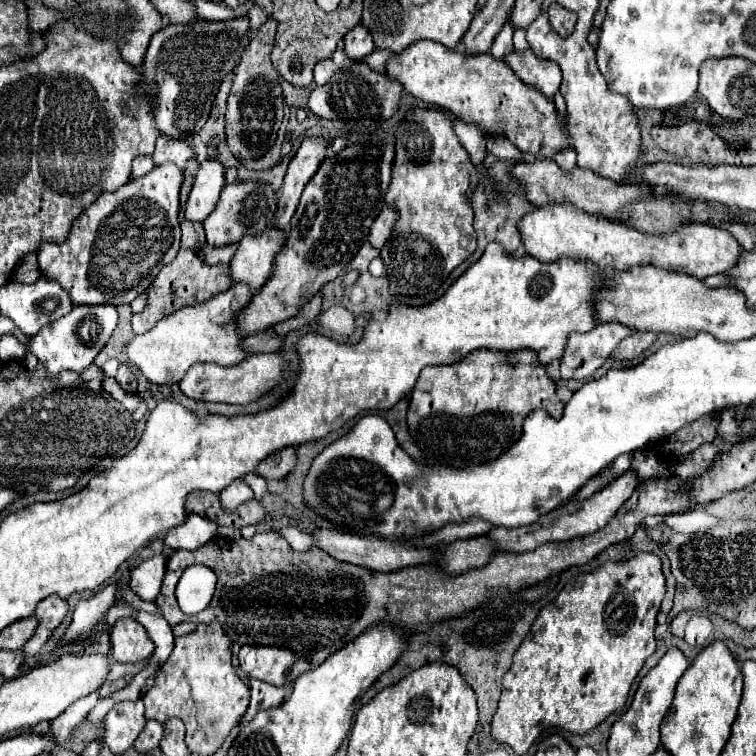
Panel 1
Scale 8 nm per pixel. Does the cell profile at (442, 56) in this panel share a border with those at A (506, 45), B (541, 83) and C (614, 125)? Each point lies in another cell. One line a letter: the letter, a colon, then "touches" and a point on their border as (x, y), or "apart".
A: touches (494, 56)
B: touches (526, 82)
C: touches (570, 133)

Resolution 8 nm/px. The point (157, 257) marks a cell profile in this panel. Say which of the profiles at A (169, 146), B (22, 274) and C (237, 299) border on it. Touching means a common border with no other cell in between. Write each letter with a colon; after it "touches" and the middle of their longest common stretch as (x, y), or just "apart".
A: touches (172, 165)
B: touches (37, 264)
C: apart

